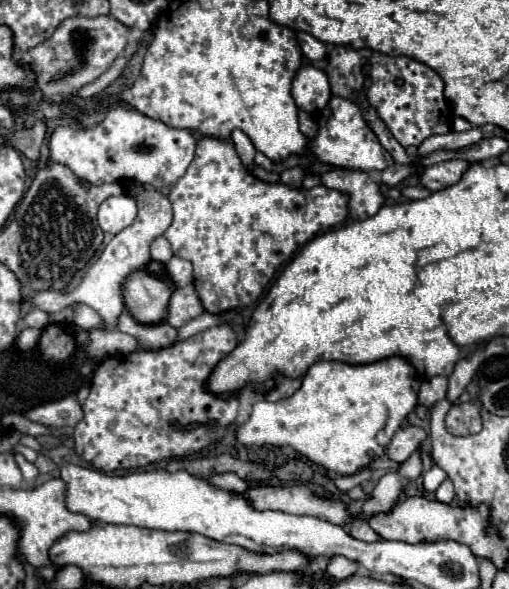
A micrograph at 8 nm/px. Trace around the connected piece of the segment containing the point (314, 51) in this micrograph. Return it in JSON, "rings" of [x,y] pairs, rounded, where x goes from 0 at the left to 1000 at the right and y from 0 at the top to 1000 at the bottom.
{"rings":[[[583,56],[583,66],[587,66],[587,76],[591,76],[591,83],[595,83],[595,90],[599,90],[599,97],[603,100],[611,100],[611,104],[627,104],[627,100],[635,100],[639,97],[639,76],[627,70],[627,66],[619,66],[615,59],[607,59],[607,56]]]}

